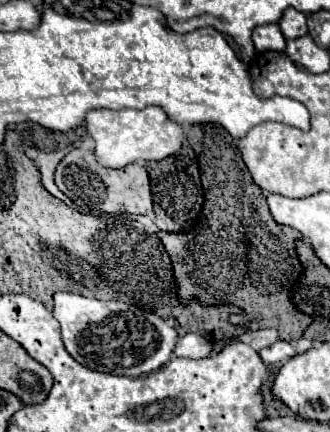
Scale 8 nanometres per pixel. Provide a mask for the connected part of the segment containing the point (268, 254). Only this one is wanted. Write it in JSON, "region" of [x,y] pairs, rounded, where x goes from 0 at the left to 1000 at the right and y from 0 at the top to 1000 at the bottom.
{"region":[[[579,287],[567,292],[567,324],[597,356],[609,389],[609,421],[621,440],[621,472],[609,486],[609,514],[597,532],[609,542],[512,542],[482,537],[500,579],[524,606],[524,634],[542,662],[542,694],[597,690],[609,704],[712,704],[748,722],[791,755],[821,755],[845,769],[845,782],[864,792],[906,787],[918,764],[948,745],[942,731],[906,722],[888,704],[882,671],[906,648],[918,620],[900,602],[894,560],[912,556],[912,542],[876,523],[852,523],[827,509],[791,435],[767,421],[748,384],[730,370],[730,356],[682,296],[664,287]]]}

